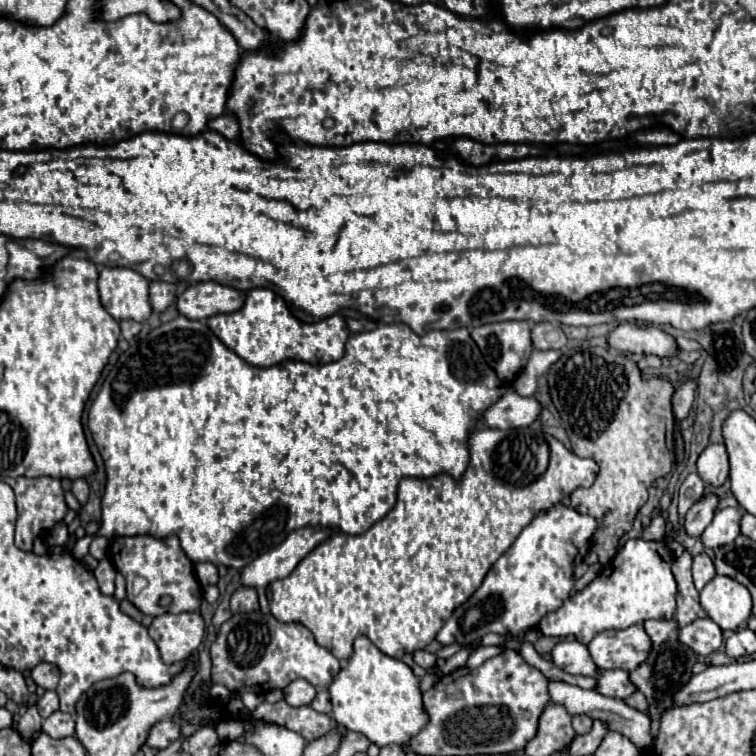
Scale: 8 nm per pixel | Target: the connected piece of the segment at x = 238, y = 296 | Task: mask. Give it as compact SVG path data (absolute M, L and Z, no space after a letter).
M197 282L177 298L179 314L205 320L223 312L237 312L245 304L245 292L219 282Z

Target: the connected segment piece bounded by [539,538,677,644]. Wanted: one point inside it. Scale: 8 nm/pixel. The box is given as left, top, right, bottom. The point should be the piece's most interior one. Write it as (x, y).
(636, 585)

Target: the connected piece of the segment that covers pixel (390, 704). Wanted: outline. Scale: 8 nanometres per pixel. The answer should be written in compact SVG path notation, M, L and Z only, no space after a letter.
M359 636L353 648L353 656L343 664L341 672L329 684L335 722L347 730L365 734L369 742L377 744L379 748L387 744L409 744L409 740L429 722L421 700L419 678L405 662L383 654L365 636Z

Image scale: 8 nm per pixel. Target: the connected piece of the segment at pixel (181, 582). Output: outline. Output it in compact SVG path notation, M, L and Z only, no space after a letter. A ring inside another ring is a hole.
M127 536L127 538L115 538L111 542L109 558L115 564L115 568L125 576L127 580L127 598L143 612L149 616L159 616L163 608L159 606L159 600L163 596L171 596L173 602L167 608L171 614L179 612L195 612L201 606L203 600L203 588L195 580L193 572L193 562L185 556L185 552L179 546L177 536L167 536L167 538L153 538L153 536ZM135 576L147 578L147 588L141 590L141 594L131 596L131 582Z

